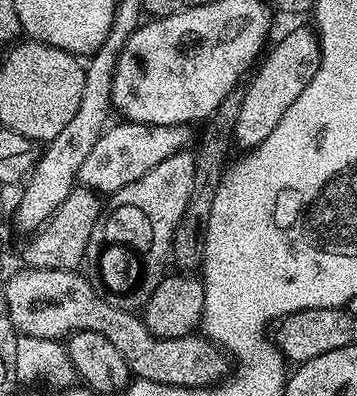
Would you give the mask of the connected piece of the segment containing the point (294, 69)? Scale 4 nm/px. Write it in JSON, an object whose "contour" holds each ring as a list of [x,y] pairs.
{"contour":[[[311,27],[292,28],[274,44],[267,49],[266,55],[251,73],[247,81],[248,88],[243,89],[241,110],[234,125],[232,139],[237,145],[241,144],[244,150],[257,148],[263,140],[270,138],[270,134],[274,134],[274,126],[282,122],[282,114],[294,106],[298,94],[306,90],[320,65],[320,37]]]}

